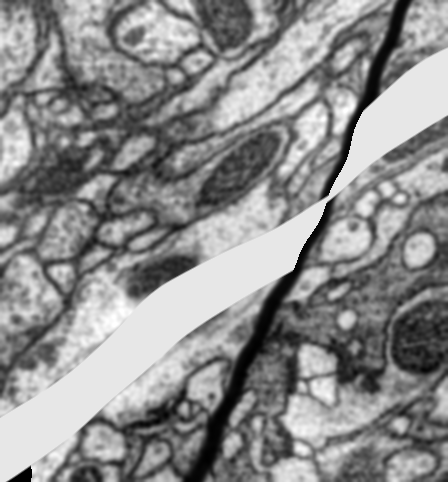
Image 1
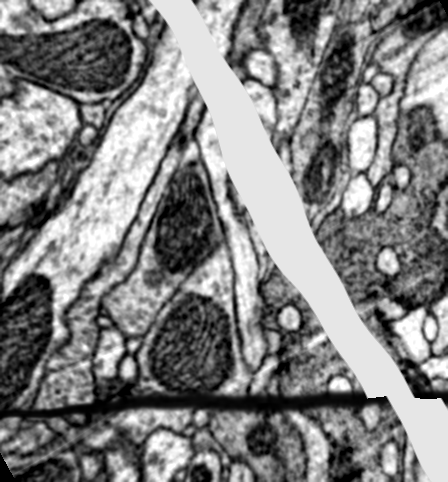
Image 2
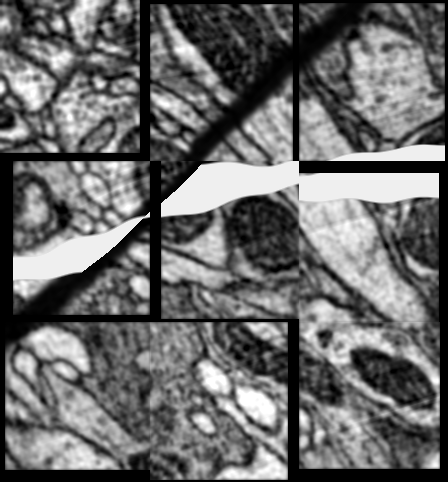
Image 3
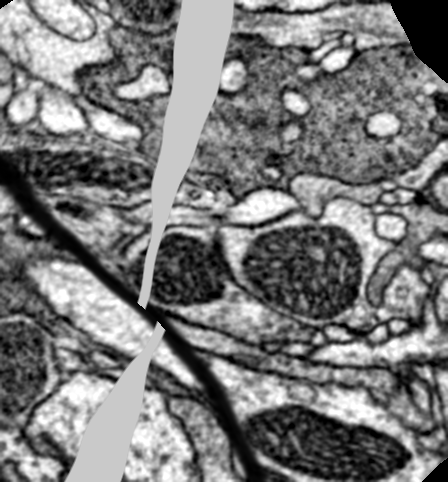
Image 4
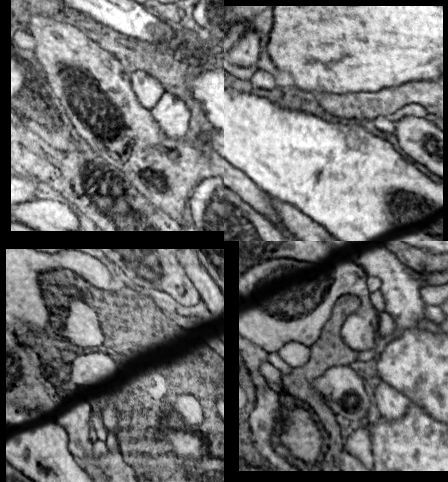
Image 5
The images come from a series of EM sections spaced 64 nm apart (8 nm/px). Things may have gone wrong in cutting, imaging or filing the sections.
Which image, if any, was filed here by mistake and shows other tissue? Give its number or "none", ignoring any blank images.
none

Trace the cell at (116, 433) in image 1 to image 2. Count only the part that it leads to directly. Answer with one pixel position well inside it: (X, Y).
(165, 454)

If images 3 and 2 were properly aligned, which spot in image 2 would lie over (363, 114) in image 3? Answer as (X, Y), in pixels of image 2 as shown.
(64, 147)

